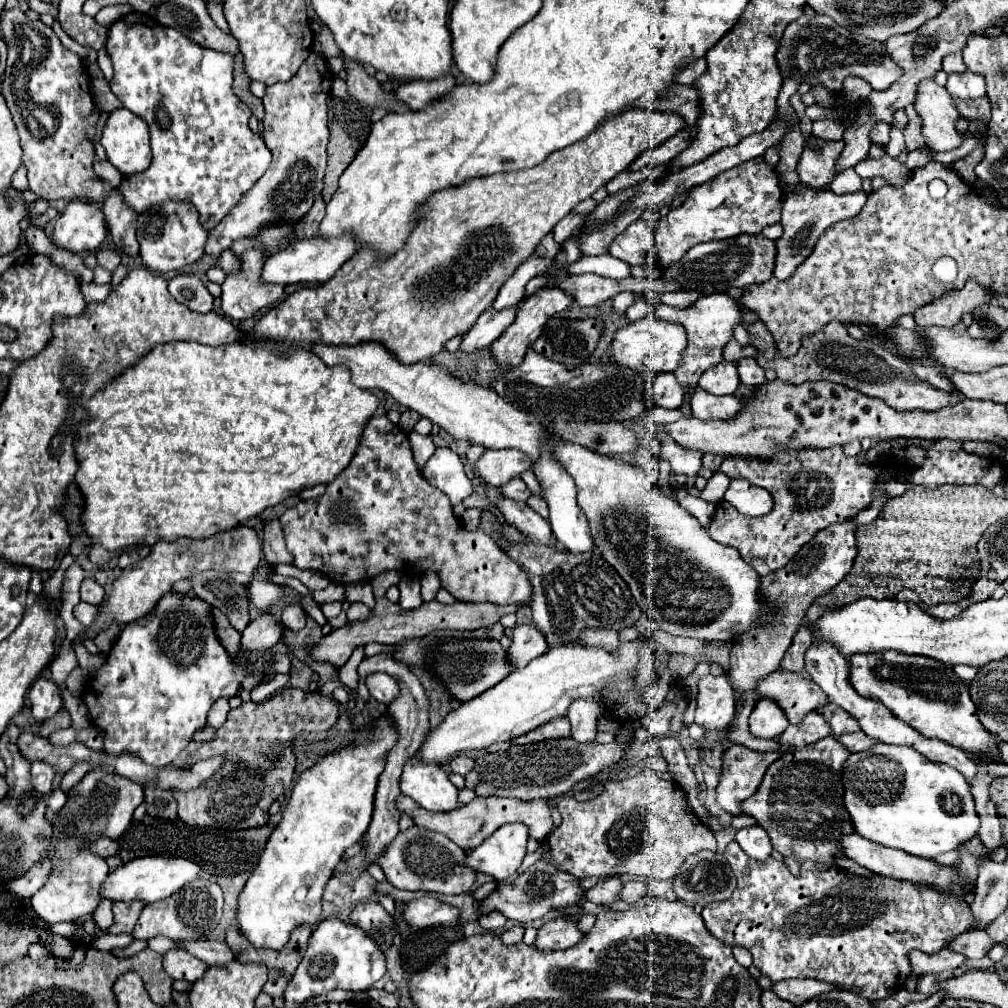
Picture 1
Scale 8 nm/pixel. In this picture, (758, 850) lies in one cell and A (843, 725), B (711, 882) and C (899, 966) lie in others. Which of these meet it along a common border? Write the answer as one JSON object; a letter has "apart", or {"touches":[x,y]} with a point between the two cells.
{"A":"apart","B":"apart","C":{"touches":[748,856]}}

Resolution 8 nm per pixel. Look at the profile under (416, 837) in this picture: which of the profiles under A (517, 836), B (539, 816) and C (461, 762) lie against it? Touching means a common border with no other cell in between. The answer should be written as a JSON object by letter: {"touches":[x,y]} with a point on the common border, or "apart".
{"A":{"touches":[467,865]},"B":{"touches":[443,834]},"C":"apart"}

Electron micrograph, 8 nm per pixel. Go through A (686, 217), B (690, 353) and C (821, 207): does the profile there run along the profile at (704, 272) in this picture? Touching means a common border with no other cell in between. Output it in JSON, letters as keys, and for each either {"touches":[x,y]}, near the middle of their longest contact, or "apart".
{"A":{"touches":[709,241]},"B":{"touches":[712,293]},"C":{"touches":[774,258]}}

